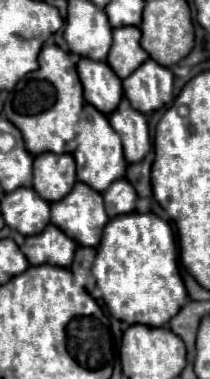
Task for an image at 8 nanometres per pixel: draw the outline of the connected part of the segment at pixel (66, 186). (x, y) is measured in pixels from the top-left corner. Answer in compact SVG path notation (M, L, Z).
M45 152L33 160L33 190L47 202L63 198L77 182L71 154Z

